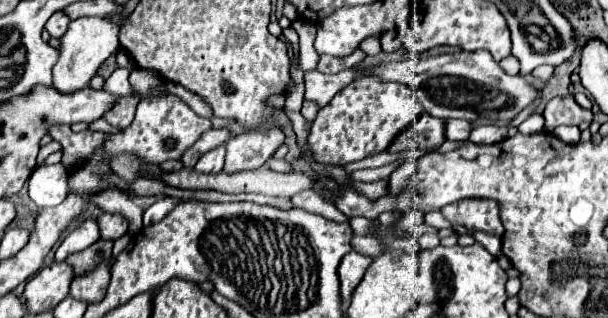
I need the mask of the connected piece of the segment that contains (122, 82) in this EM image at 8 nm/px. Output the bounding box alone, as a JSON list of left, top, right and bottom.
[104,69,132,95]

